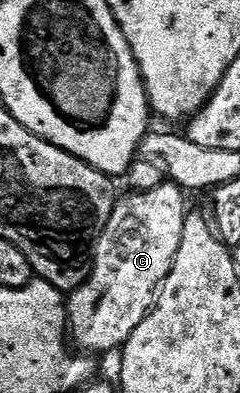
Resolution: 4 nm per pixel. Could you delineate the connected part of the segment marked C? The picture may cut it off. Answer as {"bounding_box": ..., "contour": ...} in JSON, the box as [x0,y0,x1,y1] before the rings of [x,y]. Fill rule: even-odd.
{"bounding_box":[66,181,189,353],"contour":[[[165,181],[157,189],[149,189],[148,191],[137,191],[127,193],[127,196],[120,198],[115,204],[113,213],[109,217],[109,221],[105,225],[105,229],[101,233],[101,237],[95,242],[95,254],[91,260],[91,275],[86,279],[78,289],[70,292],[69,298],[66,300],[67,305],[67,326],[69,328],[70,338],[75,338],[76,348],[82,349],[87,353],[95,353],[91,351],[111,351],[122,348],[127,342],[129,336],[133,333],[133,329],[137,329],[137,325],[141,325],[141,321],[145,318],[151,308],[155,305],[155,300],[159,294],[159,288],[162,287],[167,279],[167,274],[173,269],[173,261],[177,257],[177,249],[181,249],[181,229],[185,225],[189,208],[183,204],[185,192],[182,187],[178,187],[175,183]]]}

